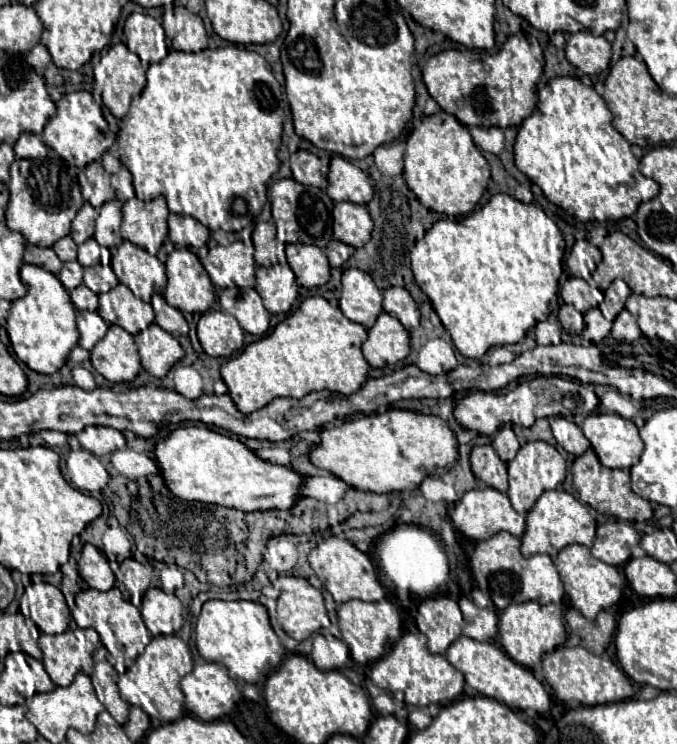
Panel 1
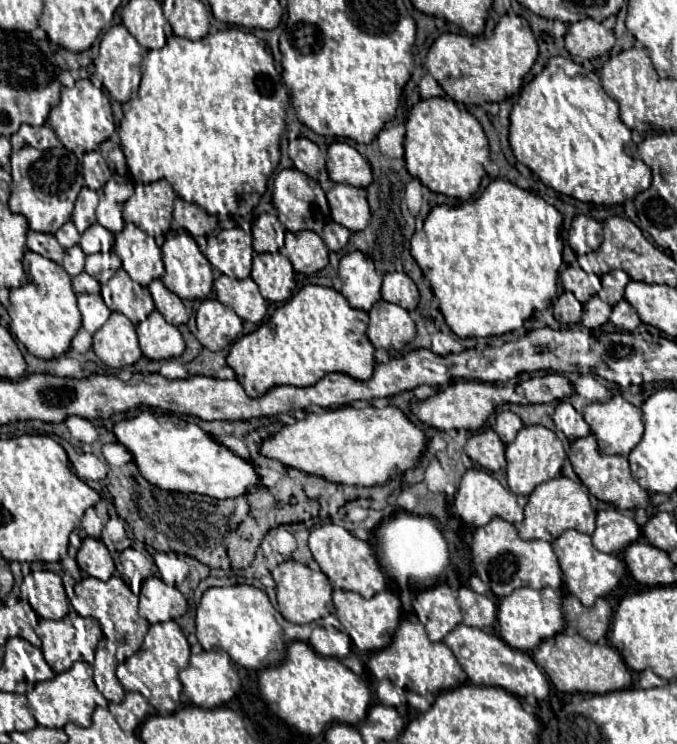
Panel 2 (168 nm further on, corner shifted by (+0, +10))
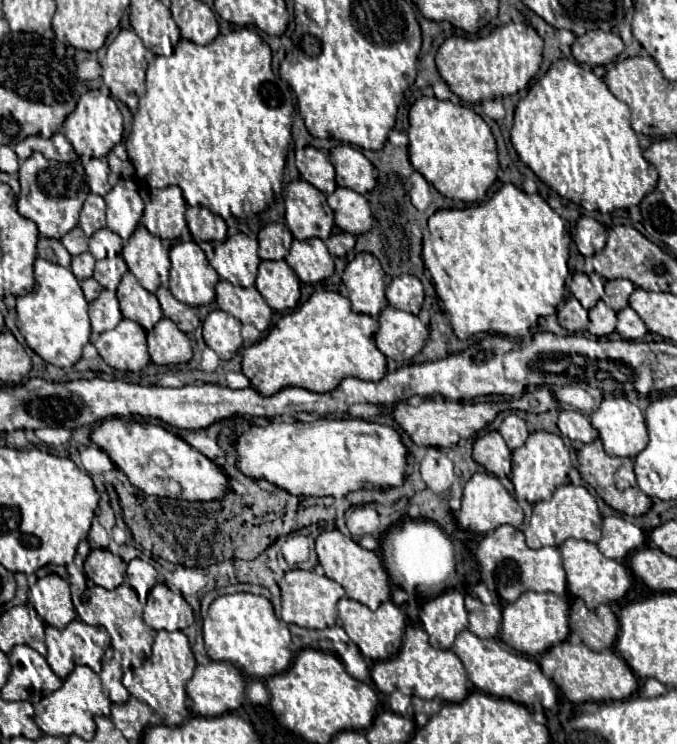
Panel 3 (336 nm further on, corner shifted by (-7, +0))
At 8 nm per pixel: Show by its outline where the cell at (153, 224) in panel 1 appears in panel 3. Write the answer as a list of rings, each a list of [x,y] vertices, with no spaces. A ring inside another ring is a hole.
[[[178,186],[152,190],[146,202],[142,224],[162,240],[178,240],[186,228],[186,200]]]

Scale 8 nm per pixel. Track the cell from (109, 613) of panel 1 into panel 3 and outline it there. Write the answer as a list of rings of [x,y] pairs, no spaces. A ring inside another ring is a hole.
[[[120,584],[114,590],[106,590],[102,586],[92,586],[81,596],[82,606],[76,607],[78,617],[87,624],[100,624],[110,634],[111,646],[122,652],[126,668],[138,668],[152,652],[154,630],[148,628],[142,620],[142,604],[134,588]]]

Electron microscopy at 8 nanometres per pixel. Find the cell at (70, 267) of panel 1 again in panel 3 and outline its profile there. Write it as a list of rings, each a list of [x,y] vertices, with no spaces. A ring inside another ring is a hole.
[[[84,252],[84,254],[78,254],[72,258],[72,274],[78,278],[78,280],[86,280],[92,276],[94,272],[94,256],[90,252]]]

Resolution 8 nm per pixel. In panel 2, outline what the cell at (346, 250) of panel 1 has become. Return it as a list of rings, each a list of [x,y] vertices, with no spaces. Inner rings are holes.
[[[329,222],[329,224],[323,228],[323,234],[321,234],[325,246],[327,246],[331,252],[343,250],[345,244],[347,244],[347,240],[349,240],[349,236],[351,236],[351,232],[349,232],[345,226],[339,226],[337,222]]]

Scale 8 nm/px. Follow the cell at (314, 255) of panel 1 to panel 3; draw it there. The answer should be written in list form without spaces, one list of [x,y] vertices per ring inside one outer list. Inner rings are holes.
[[[320,238],[294,240],[286,262],[302,282],[320,282],[334,274],[334,258]]]

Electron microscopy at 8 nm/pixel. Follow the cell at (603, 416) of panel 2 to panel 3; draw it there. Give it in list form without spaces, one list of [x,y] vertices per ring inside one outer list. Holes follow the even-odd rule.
[[[626,398],[602,400],[590,420],[610,456],[634,458],[648,444],[644,414]]]

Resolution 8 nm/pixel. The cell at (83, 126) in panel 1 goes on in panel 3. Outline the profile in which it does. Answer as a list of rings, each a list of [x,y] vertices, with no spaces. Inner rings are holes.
[[[88,90],[76,104],[76,110],[66,118],[62,134],[72,142],[82,158],[104,158],[122,140],[122,114],[116,102],[100,90]]]

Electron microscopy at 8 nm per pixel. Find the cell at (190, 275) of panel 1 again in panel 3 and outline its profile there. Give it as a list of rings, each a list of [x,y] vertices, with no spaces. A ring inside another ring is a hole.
[[[178,242],[170,250],[170,292],[184,304],[190,306],[202,306],[210,304],[214,300],[214,286],[220,280],[218,272],[208,264],[202,248],[196,242]]]

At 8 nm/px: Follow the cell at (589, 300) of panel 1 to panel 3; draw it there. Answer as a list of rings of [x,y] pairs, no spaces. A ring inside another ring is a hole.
[[[576,272],[572,276],[570,292],[578,298],[578,302],[588,310],[592,308],[598,300],[601,300],[605,294],[604,280],[599,275],[589,276],[584,272]]]

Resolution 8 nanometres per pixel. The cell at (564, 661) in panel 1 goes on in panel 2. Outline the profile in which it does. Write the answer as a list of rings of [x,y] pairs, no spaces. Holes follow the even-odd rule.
[[[557,634],[555,638],[549,638],[534,651],[533,660],[541,670],[547,672],[553,686],[559,692],[589,692],[589,694],[605,694],[613,690],[623,690],[631,686],[631,672],[627,670],[621,654],[613,650],[611,646],[599,646],[591,644],[579,634],[567,636]]]

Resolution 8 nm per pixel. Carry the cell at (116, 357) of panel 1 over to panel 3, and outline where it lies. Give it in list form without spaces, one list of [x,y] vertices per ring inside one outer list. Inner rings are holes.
[[[124,318],[110,332],[102,332],[94,346],[104,358],[104,362],[118,370],[138,372],[150,362],[146,348],[146,332],[138,322],[128,318]]]

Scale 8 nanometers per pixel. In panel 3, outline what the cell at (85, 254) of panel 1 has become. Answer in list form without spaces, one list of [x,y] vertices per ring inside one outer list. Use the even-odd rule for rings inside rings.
[[[102,228],[90,236],[90,254],[95,260],[102,260],[110,254],[120,254],[122,252],[122,238],[108,228]]]

